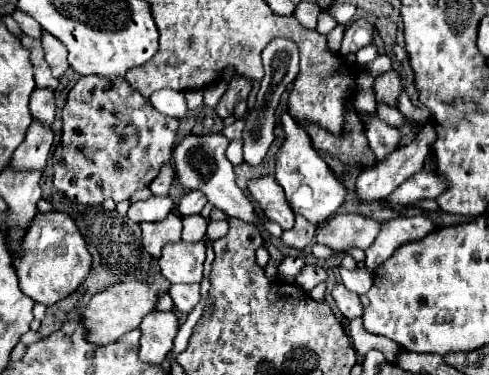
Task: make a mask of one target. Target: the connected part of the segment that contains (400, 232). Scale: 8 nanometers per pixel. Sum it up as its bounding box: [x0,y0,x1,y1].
[366,216,436,270]

